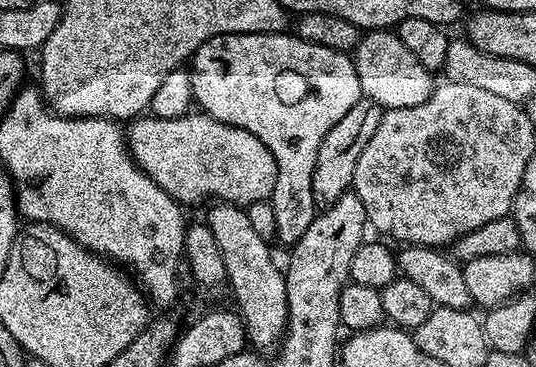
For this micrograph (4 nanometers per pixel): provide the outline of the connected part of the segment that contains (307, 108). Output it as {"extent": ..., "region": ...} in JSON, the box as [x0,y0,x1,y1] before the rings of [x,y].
{"extent":[187,33,363,245],"region":[[[282,33],[280,35],[220,35],[219,37],[208,39],[193,54],[187,70],[191,77],[194,104],[204,114],[209,115],[215,121],[223,121],[227,125],[235,125],[239,129],[247,129],[247,133],[255,133],[255,137],[259,137],[259,141],[263,141],[263,145],[267,145],[267,149],[271,149],[271,157],[275,157],[275,165],[277,166],[275,189],[271,196],[277,225],[276,242],[278,244],[286,243],[286,245],[297,243],[299,237],[303,237],[303,233],[307,233],[307,225],[311,225],[311,221],[319,213],[319,205],[315,201],[313,190],[311,189],[311,177],[315,177],[315,157],[319,157],[319,145],[323,145],[323,137],[327,137],[327,133],[331,133],[333,126],[339,125],[340,119],[347,114],[347,109],[351,109],[351,105],[355,105],[363,97],[361,86],[359,85],[359,73],[355,69],[352,58],[344,51],[323,49],[323,45],[315,45],[311,41],[303,41],[296,33]]]}

